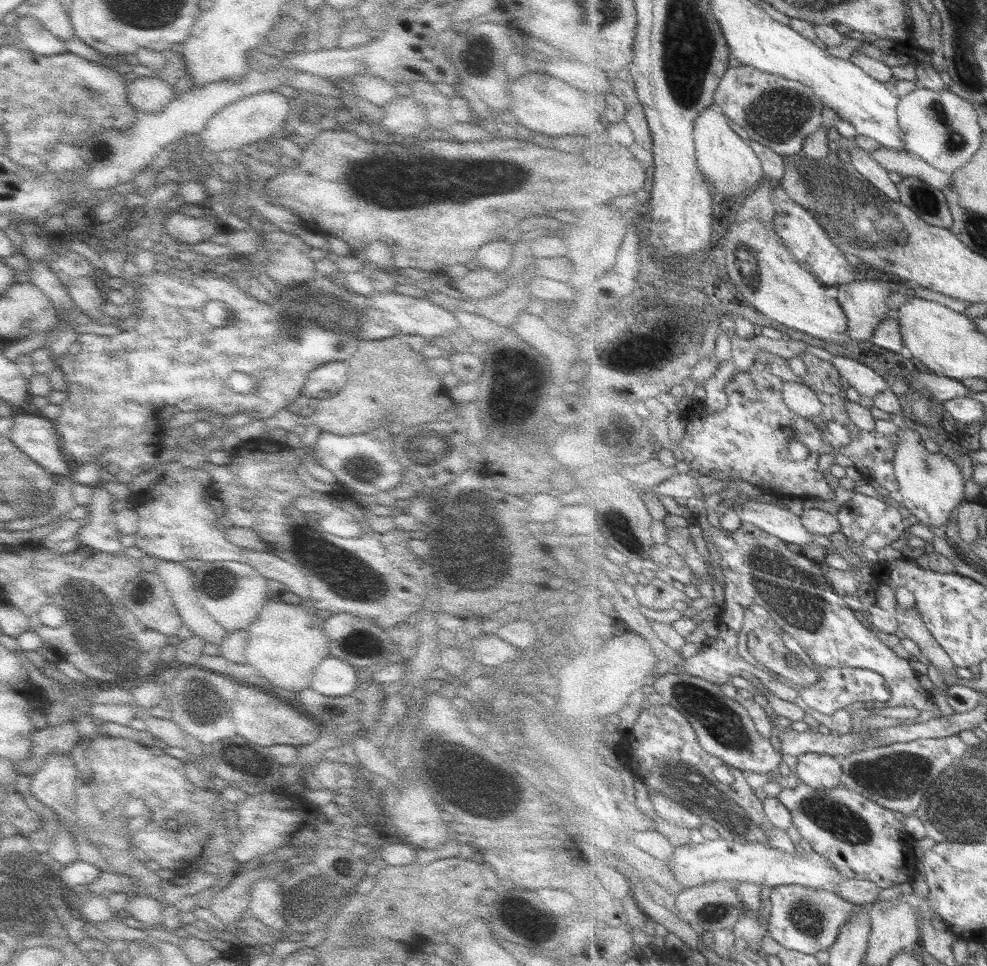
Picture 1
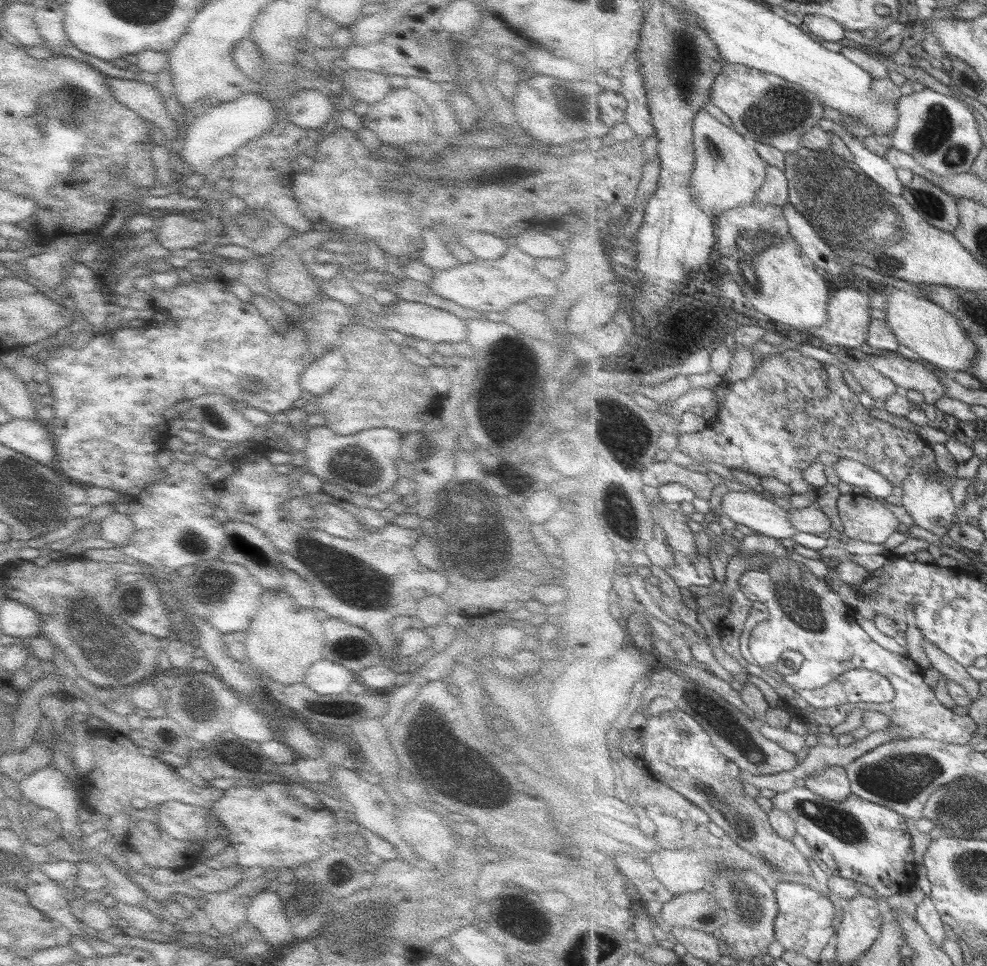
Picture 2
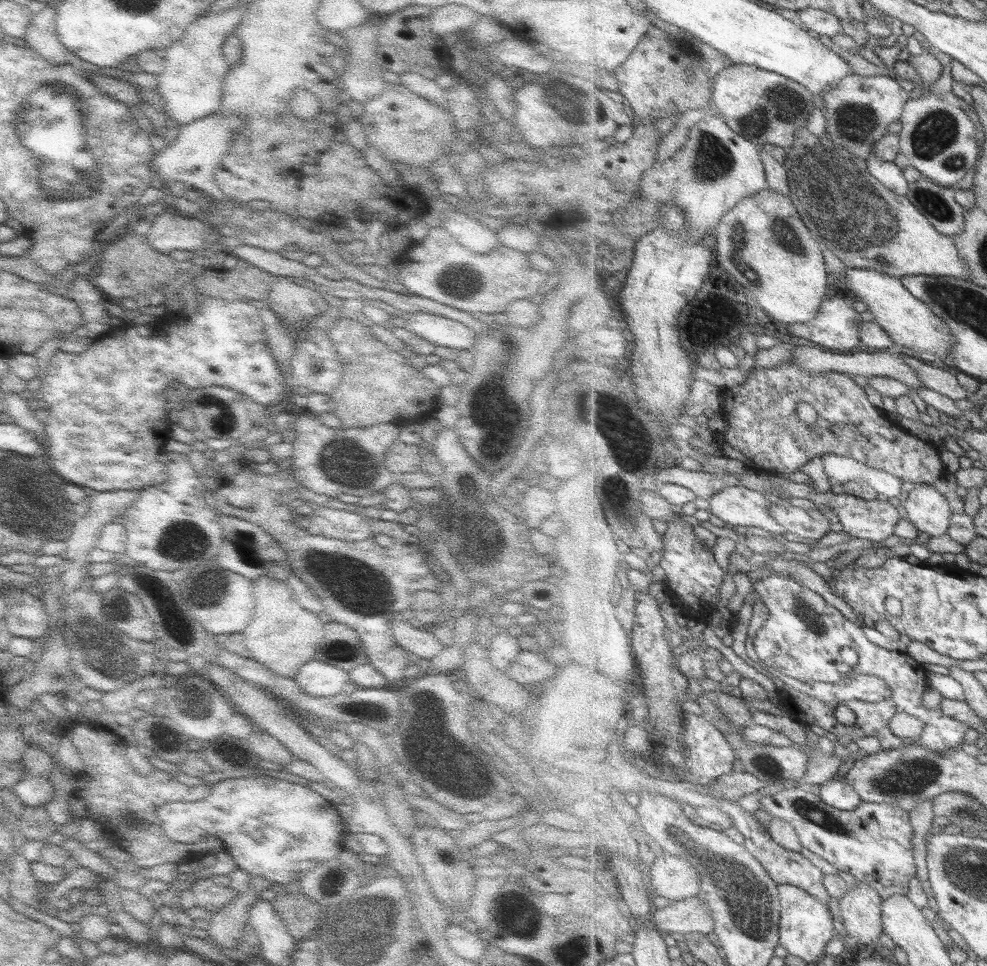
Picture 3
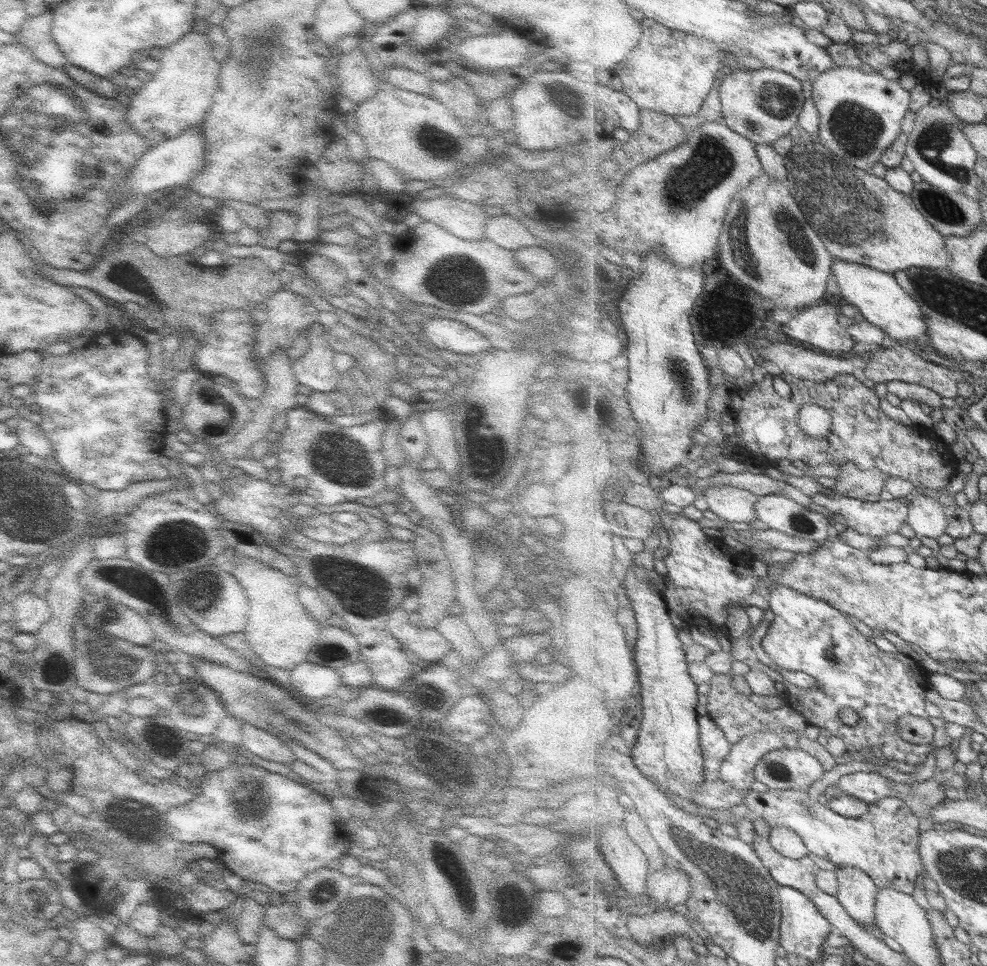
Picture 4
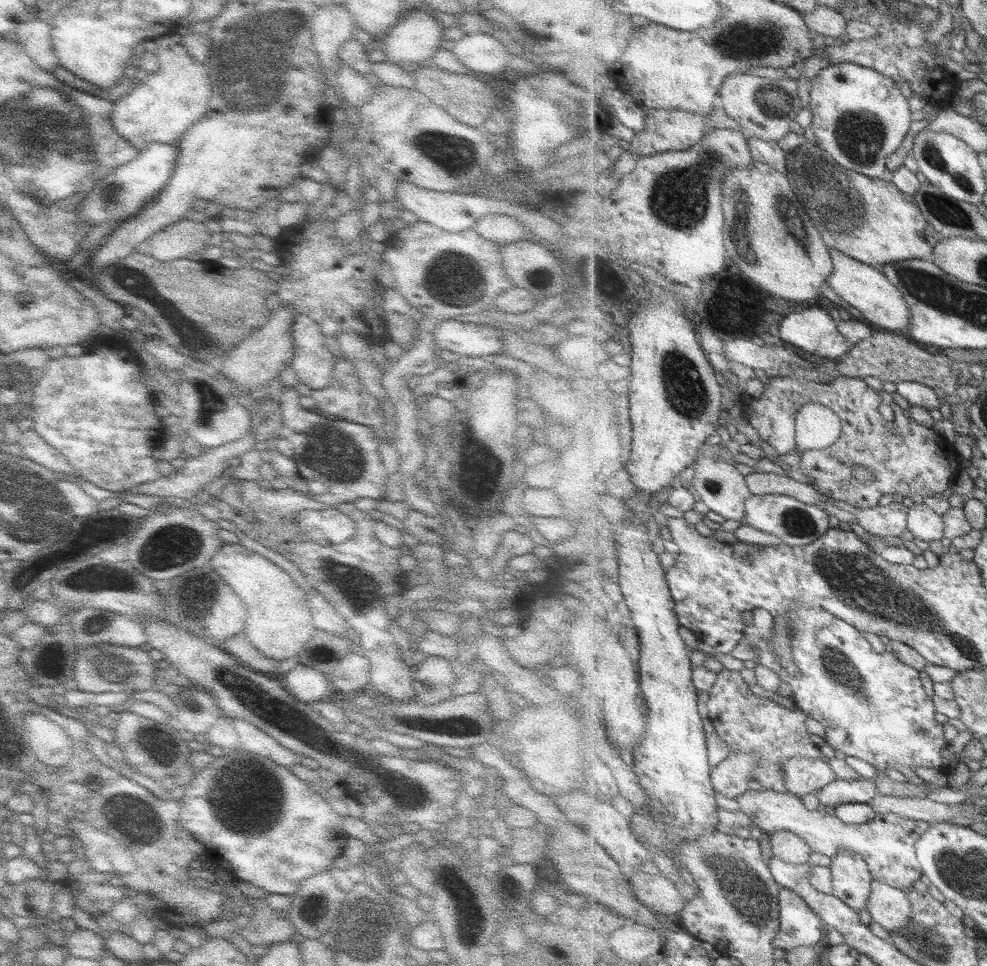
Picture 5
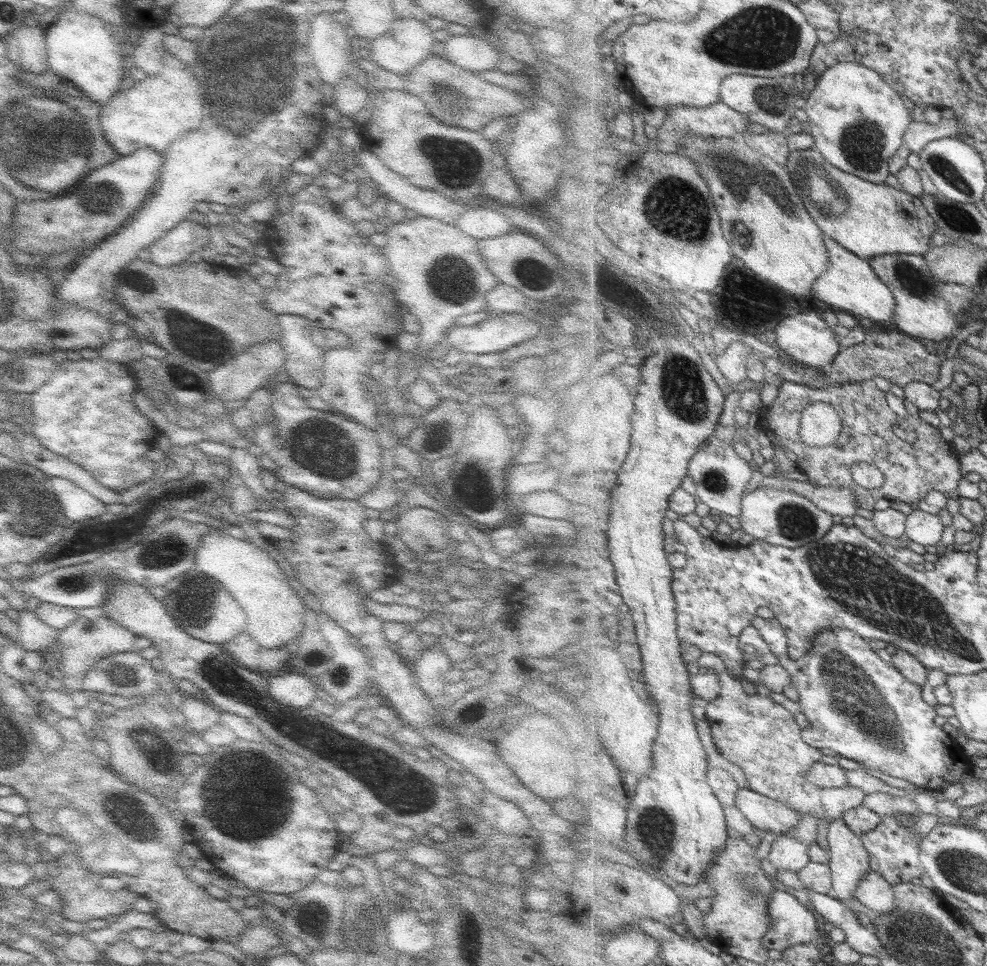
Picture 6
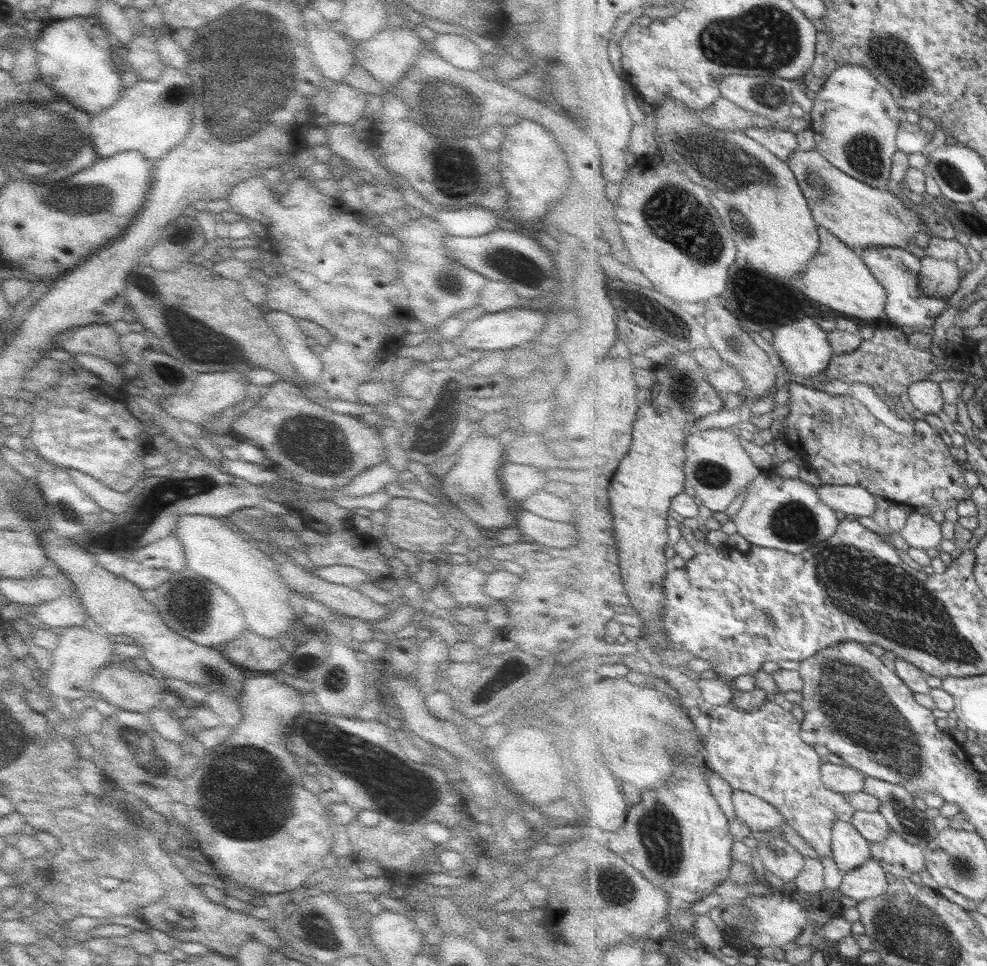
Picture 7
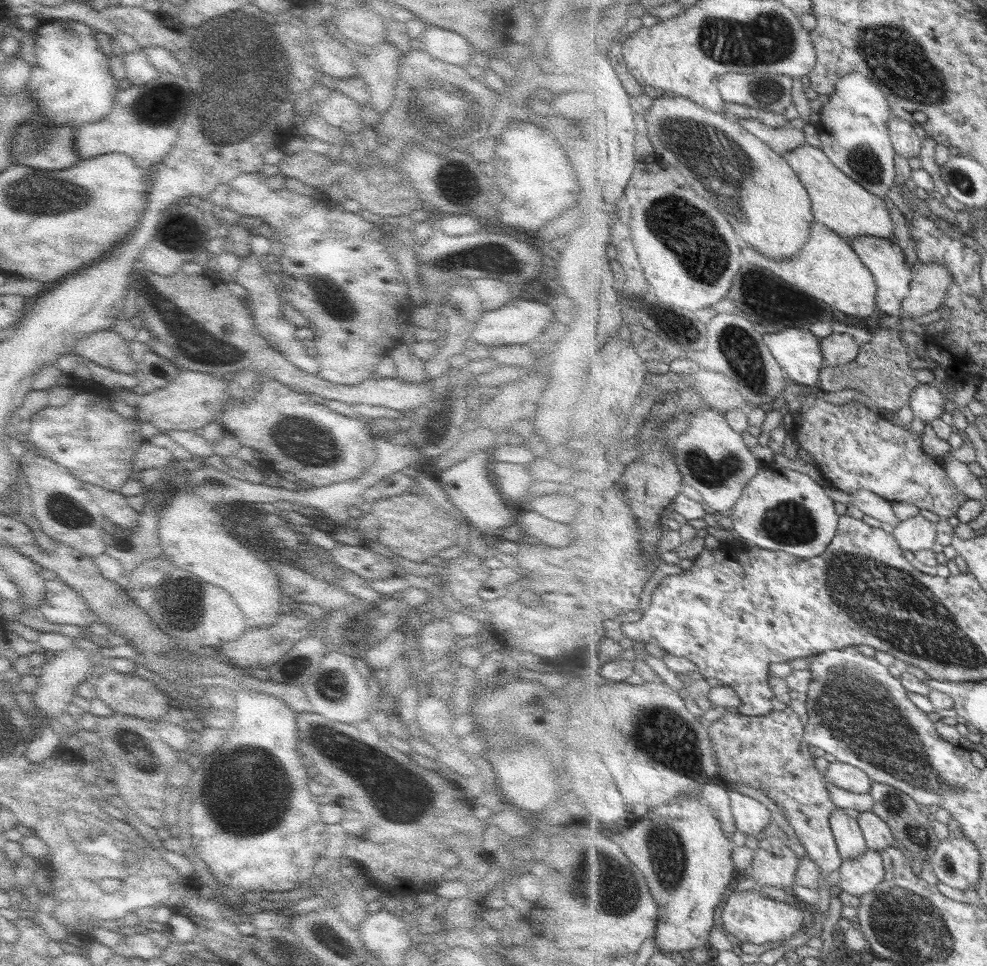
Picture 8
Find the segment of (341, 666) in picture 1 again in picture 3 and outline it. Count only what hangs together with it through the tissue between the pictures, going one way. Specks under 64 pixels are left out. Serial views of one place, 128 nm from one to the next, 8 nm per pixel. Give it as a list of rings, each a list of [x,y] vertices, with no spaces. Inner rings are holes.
[[[314,659],[301,666],[294,680],[299,689],[311,697],[331,697],[350,686],[347,671]]]

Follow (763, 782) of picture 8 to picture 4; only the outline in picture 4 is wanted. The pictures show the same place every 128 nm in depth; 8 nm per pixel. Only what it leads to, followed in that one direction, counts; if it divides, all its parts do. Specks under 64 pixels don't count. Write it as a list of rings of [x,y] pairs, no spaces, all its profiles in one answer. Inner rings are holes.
[[[729,672],[726,674],[714,675],[711,679],[710,692],[707,696],[707,714],[716,721],[716,725],[724,730],[725,736],[732,744],[737,744],[741,738],[758,732],[774,732],[784,739],[783,744],[787,748],[797,749],[800,743],[800,734],[807,730],[810,723],[805,715],[800,714],[797,710],[786,706],[785,708],[771,706],[757,706],[751,702],[749,696],[741,694],[733,686],[733,675]],[[855,772],[843,775],[837,782],[835,793],[848,794],[860,798],[863,802],[873,804],[881,799],[891,797],[893,780],[875,772]]]

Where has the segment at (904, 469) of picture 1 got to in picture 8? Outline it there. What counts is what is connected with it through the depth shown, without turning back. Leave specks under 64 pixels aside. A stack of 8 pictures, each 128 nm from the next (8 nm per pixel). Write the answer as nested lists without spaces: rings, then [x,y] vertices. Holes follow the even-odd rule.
[[[919,514],[901,521],[894,527],[893,533],[900,547],[912,553],[929,550],[937,542],[936,523],[930,522]]]

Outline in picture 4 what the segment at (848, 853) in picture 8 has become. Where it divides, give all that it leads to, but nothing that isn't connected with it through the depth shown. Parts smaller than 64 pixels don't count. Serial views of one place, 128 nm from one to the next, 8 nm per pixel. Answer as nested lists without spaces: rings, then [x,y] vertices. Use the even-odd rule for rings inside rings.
[[[856,866],[839,867],[837,873],[839,892],[837,899],[845,910],[866,929],[874,928],[877,898],[880,888],[864,870]]]

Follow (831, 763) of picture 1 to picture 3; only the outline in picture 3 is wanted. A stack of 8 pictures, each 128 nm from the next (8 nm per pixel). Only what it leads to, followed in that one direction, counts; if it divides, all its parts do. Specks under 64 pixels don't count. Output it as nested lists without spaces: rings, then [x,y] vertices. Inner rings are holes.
[[[847,778],[831,779],[815,789],[822,801],[839,810],[855,810],[863,804],[860,794],[849,786]]]

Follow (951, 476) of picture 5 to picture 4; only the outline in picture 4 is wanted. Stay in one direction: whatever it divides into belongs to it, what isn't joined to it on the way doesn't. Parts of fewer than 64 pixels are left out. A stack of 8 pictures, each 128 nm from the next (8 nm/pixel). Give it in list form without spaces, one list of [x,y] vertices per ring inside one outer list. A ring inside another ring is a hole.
[[[773,370],[765,373],[764,379],[747,391],[731,387],[729,412],[737,421],[734,435],[739,439],[736,447],[730,448],[735,456],[747,458],[761,467],[776,466],[781,460],[801,460],[809,467],[834,462],[842,468],[845,476],[837,481],[834,497],[849,497],[863,502],[879,502],[886,480],[903,478],[912,482],[917,491],[932,493],[948,488],[957,474],[958,459],[949,449],[949,462],[937,450],[945,446],[938,436],[929,436],[914,428],[911,432],[905,424],[899,424],[881,412],[879,396],[873,389],[861,383],[855,374],[838,374],[822,383],[795,378],[789,374],[781,377],[791,387],[791,397],[783,398],[773,388]],[[817,403],[829,409],[833,418],[832,432],[823,439],[811,439],[798,425],[801,408]]]

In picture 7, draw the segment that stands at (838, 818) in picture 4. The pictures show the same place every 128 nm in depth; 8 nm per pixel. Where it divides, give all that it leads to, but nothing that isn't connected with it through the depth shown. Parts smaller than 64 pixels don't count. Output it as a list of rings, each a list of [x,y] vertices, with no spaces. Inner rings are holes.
[[[735,790],[732,799],[736,807],[736,816],[753,832],[768,833],[769,830],[777,829],[785,822],[784,815],[776,806],[755,794]],[[891,831],[883,842],[872,843],[872,856],[881,861],[887,873],[909,877],[926,869],[924,848]]]

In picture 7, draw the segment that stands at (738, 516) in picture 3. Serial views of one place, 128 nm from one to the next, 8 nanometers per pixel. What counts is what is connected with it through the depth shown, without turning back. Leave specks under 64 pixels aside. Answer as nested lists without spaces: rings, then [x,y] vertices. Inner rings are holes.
[[[733,428],[695,430],[688,438],[687,461],[684,464],[686,484],[695,490],[694,499],[711,511],[725,512],[763,472],[752,461],[740,440],[737,430]]]

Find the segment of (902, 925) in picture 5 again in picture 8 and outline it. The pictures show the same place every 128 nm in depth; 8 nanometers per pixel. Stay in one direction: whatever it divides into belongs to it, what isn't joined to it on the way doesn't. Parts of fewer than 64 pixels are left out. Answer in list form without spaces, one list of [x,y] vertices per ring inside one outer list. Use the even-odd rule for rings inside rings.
[[[871,849],[854,859],[843,860],[839,871],[839,887],[858,898],[871,894],[886,875],[882,854]]]

